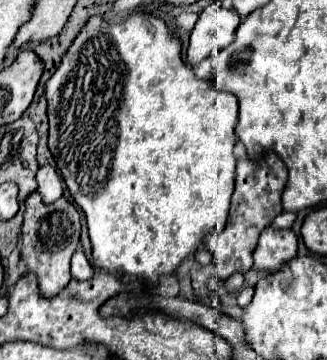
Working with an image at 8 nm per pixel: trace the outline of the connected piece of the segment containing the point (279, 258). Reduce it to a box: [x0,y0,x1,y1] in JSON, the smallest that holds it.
[254,228,298,272]

